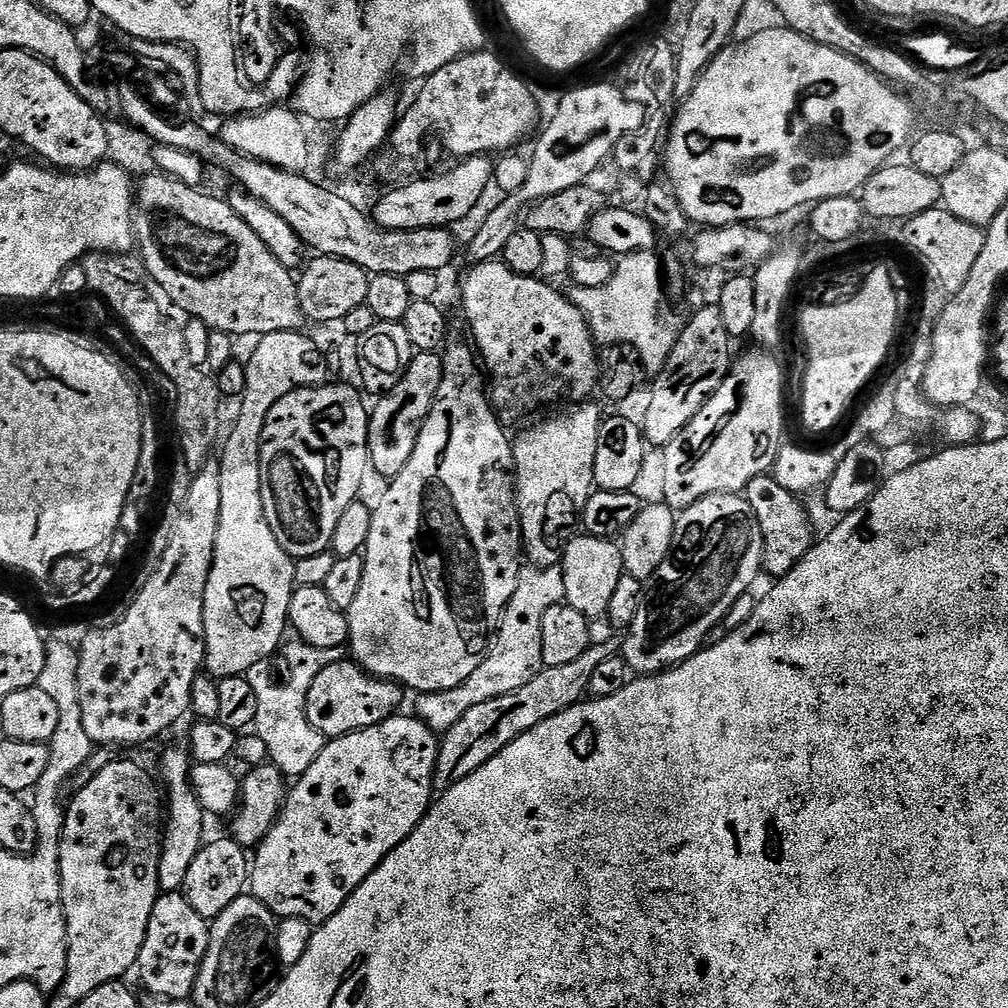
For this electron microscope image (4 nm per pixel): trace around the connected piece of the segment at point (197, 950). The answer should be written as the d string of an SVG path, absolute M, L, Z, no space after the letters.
M179 891L164 892L156 899L150 914L146 942L140 951L139 971L144 971L144 984L156 998L187 1000L196 991L196 979L208 953L209 921L190 906L188 897Z

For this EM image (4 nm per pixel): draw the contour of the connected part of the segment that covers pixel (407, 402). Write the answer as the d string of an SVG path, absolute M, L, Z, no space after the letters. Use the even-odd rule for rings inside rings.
M416 352L408 367L407 379L393 392L383 393L368 417L368 459L373 473L391 478L397 476L410 462L418 442L420 427L432 409L433 394L438 390L444 373L441 357L435 352ZM416 380L416 384L414 381Z

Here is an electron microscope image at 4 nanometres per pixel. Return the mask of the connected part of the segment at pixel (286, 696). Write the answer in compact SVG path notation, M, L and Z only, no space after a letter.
M303 642L295 643L283 647L284 656L282 660L275 662L275 671L270 671L267 663L261 662L251 665L246 672L258 697L253 733L262 738L267 746L269 759L288 778L303 776L326 743L326 738L310 726L305 714L304 696L308 694L314 678L326 666L343 660L346 656L344 648L320 648Z

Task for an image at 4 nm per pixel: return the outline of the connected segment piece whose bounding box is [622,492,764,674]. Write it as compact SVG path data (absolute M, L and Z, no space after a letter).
M719 492L683 509L676 516L672 551L646 584L647 599L656 607L656 616L660 620L635 620L622 640L622 655L633 673L663 672L683 664L695 652L701 651L705 647L708 631L717 627L734 602L738 602L738 598L742 598L742 594L753 587L751 584L755 582L756 575L761 575L763 562L764 543L758 535L756 516L743 495Z

